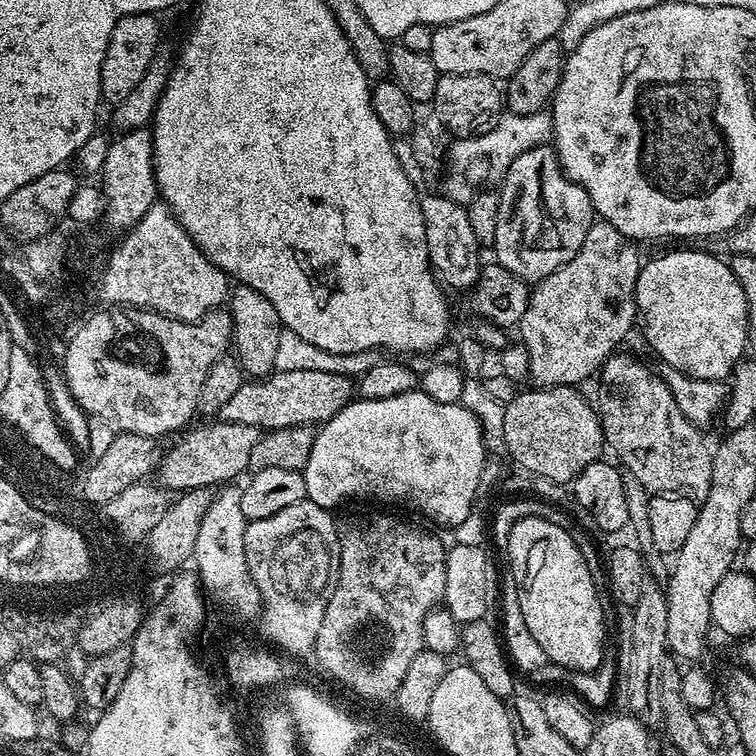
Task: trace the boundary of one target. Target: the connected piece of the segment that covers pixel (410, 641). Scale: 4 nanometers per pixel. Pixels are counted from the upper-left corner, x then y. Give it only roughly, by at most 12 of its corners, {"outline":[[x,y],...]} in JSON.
{"outline":[[336,520],[316,668],[391,701],[444,599],[446,544]]}

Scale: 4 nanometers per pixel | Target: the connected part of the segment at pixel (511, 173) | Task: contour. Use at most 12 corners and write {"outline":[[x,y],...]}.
{"outline":[[555,147],[514,158],[495,263],[539,282],[594,223]]}

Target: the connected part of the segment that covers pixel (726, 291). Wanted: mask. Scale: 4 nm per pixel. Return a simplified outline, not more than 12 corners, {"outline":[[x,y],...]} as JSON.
{"outline":[[708,252],[638,274],[649,346],[727,381],[748,348],[746,294]]}

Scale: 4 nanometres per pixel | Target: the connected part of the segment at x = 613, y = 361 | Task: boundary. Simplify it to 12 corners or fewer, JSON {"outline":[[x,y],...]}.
{"outline":[[659,371],[598,373],[604,443],[652,494],[703,498],[705,433]]}

